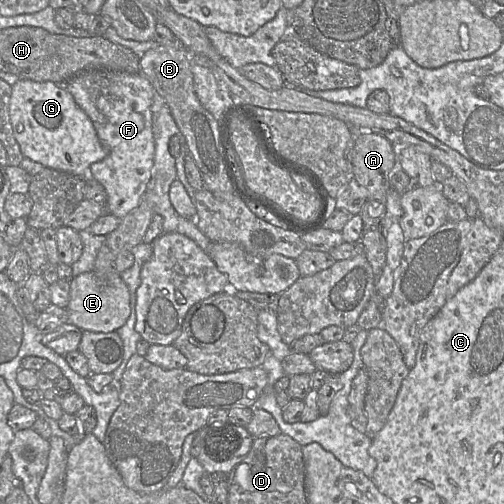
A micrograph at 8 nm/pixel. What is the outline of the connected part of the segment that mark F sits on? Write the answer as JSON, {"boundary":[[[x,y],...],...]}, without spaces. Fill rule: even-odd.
{"boundary":[[[103,69],[84,71],[65,83],[64,87],[89,116],[108,151],[104,159],[90,166],[88,173],[105,188],[111,214],[122,219],[141,203],[152,177],[155,154],[152,105],[155,89],[141,72],[129,74]]]}

